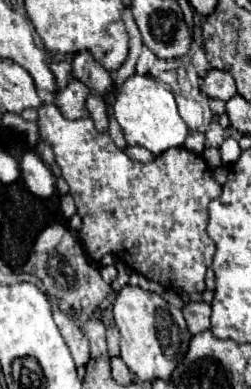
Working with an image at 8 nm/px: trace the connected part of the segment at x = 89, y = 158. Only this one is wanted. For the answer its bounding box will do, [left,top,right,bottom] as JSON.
[38,104,222,294]

